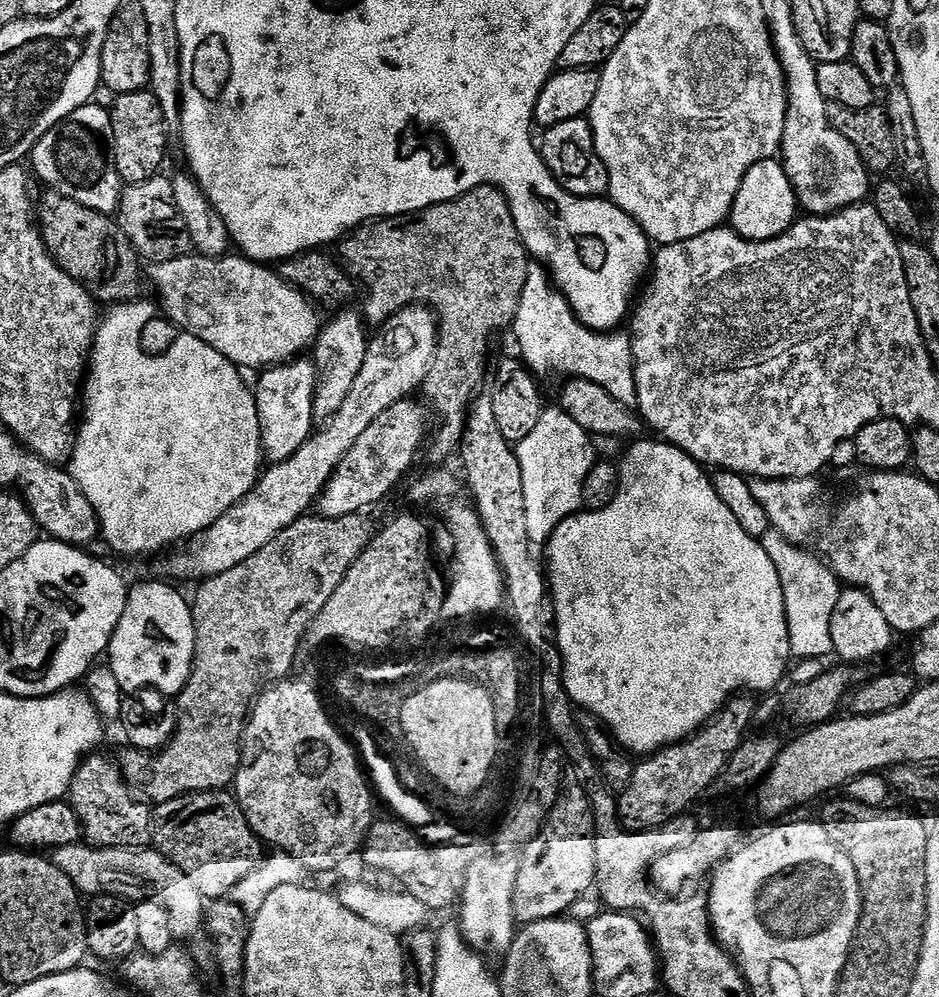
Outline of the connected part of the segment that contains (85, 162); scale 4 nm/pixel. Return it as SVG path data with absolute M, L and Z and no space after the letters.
M91 102L83 104L74 114L70 114L58 126L54 126L36 143L30 157L34 176L41 180L51 191L62 194L66 198L74 198L74 202L82 202L82 206L90 206L90 210L98 210L104 216L112 216L119 209L122 181L116 163L112 161L112 113Z

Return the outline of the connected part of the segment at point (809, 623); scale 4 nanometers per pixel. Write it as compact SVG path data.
M769 530L759 539L761 546L770 554L770 562L774 562L774 570L778 570L778 578L782 582L782 594L786 602L786 622L790 630L790 650L793 657L800 660L820 660L823 656L831 657L833 648L830 636L830 620L833 617L834 608L842 591L841 581L836 579L831 568L821 557L813 554L807 548L800 548L794 542L790 542L783 534L775 530Z

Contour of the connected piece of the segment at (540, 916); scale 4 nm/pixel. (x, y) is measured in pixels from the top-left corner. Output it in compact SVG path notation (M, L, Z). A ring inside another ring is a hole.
M575 783L563 785L561 798L544 823L544 829L528 843L519 857L518 882L514 886L517 925L563 917L567 908L574 907L588 891L593 891L596 882L596 823L583 783Z

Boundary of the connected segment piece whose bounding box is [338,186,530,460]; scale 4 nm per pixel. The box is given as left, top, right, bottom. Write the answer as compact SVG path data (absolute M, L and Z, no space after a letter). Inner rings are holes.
M476 188L450 202L431 204L421 212L387 216L384 220L369 220L339 241L339 248L340 267L362 285L363 296L365 292L362 316L369 325L383 326L394 314L421 302L435 312L438 321L436 353L424 379L422 393L427 407L444 419L436 437L434 432L430 440L432 456L436 460L446 459L451 452L453 455L459 449L464 426L469 418L469 408L478 389L484 384L482 382L484 371L488 368L488 347L492 344L492 332L511 329L518 314L518 302L522 302L522 286L526 286L530 257L518 234L518 226L507 198L498 188Z

